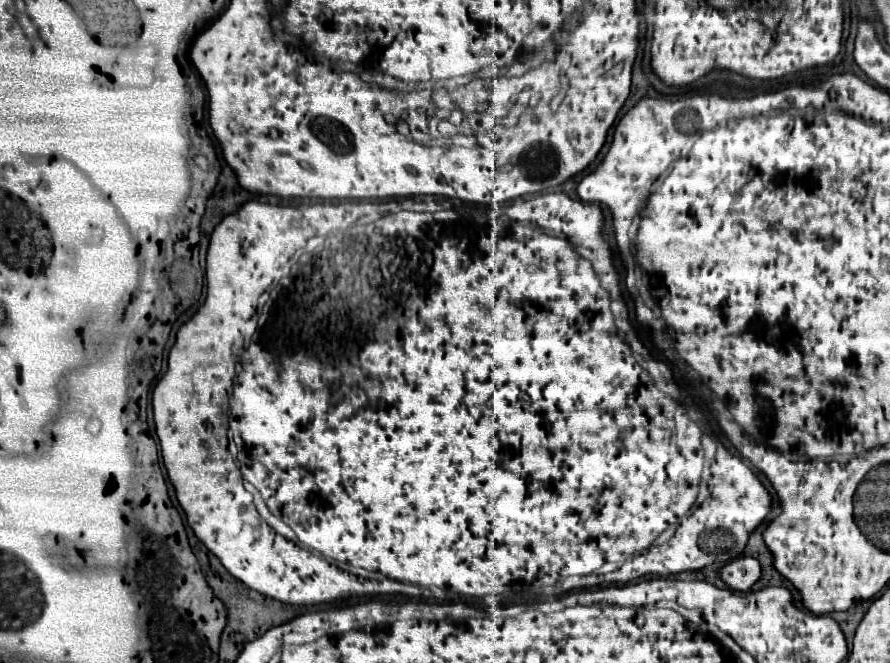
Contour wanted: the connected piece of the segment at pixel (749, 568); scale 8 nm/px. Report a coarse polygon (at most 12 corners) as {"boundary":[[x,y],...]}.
{"boundary":[[742,556],[718,570],[728,588],[746,592],[760,578],[756,558]]}

